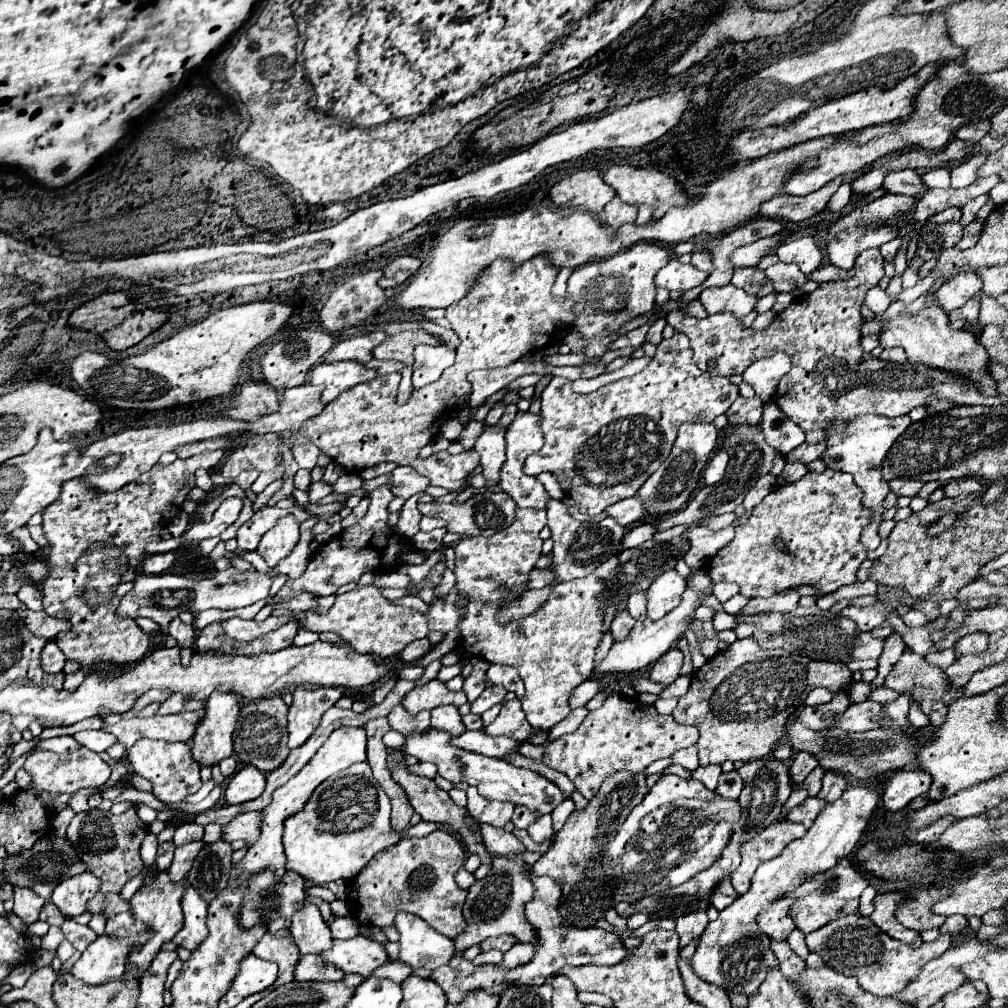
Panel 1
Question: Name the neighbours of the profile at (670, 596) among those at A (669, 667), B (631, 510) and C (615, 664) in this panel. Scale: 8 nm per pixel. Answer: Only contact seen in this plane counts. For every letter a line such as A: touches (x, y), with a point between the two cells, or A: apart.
A: apart
B: apart
C: touches (670, 610)

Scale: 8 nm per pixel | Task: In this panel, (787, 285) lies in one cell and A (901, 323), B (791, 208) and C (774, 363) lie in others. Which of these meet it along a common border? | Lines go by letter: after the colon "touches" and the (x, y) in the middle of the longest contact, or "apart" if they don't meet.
A: apart
B: apart
C: apart

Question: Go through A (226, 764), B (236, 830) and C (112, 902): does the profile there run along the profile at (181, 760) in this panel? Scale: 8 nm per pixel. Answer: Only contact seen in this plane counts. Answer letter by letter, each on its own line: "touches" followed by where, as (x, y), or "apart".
A: apart
B: apart
C: apart

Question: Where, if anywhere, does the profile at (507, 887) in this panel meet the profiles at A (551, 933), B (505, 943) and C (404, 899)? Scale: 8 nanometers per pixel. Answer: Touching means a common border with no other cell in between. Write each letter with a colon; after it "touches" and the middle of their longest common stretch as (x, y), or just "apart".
A: touches (525, 912)
B: touches (498, 934)
C: touches (462, 915)

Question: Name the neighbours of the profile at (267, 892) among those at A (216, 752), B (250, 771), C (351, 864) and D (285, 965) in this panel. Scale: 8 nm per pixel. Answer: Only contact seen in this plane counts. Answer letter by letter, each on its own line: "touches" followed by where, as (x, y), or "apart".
A: apart
B: apart
C: touches (297, 873)
D: touches (277, 931)

